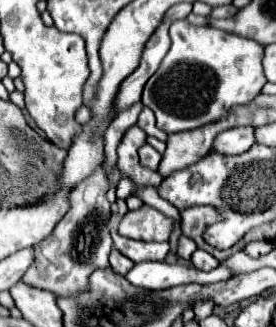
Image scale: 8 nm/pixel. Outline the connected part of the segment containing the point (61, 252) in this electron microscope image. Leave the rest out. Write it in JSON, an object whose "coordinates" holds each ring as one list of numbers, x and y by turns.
{"coordinates":[[99,168,93,176,89,176,87,180,83,180,71,190,69,212,61,218,61,222,55,226,51,236,47,236,43,242,35,246,37,256,33,266,21,278,23,282,49,290,57,296,69,296,87,288,87,280,93,270,109,266,107,258,113,244,111,244,109,226,107,226,111,216,111,206,105,198,107,190,109,190,109,184,103,168]]}

